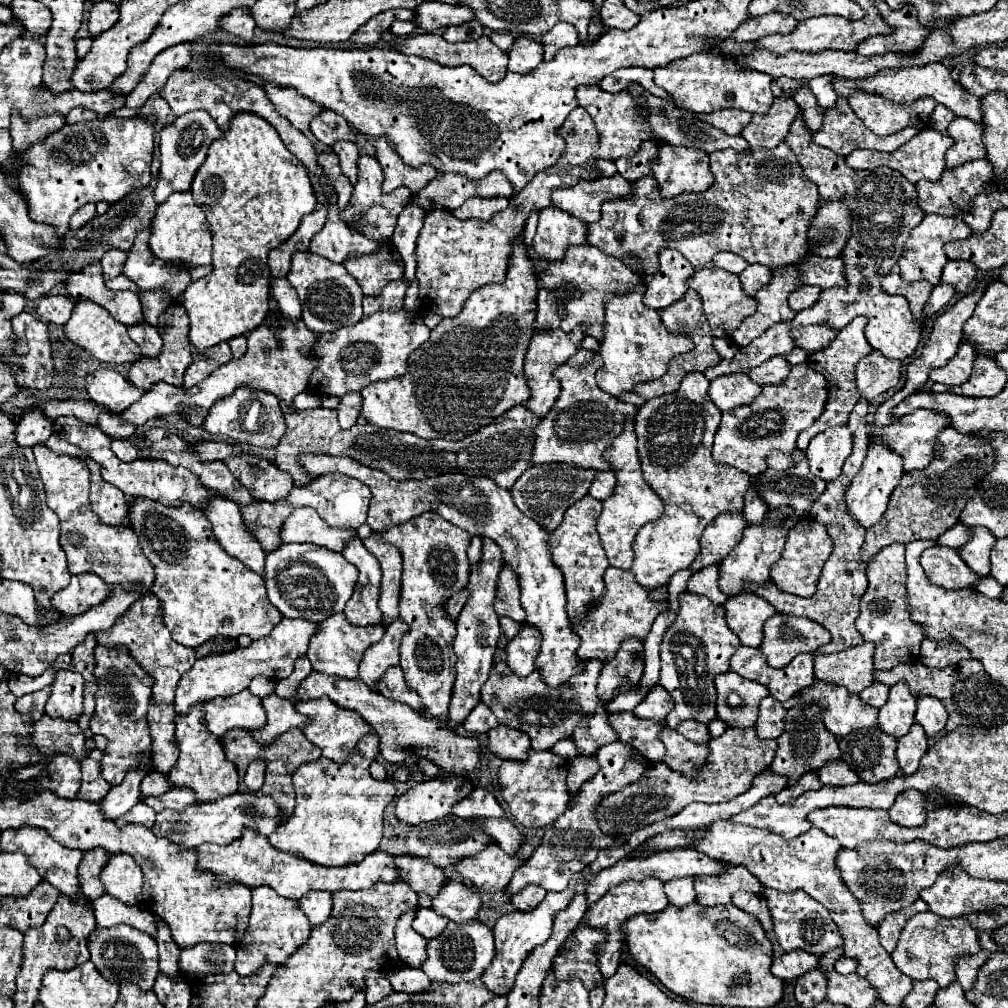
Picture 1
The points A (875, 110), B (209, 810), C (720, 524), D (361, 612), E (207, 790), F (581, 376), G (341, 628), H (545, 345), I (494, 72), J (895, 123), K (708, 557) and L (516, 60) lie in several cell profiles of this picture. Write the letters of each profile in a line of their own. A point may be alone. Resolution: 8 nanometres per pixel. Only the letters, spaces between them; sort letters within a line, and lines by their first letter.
A J
B
C K
D
E
F
G
H
I
L

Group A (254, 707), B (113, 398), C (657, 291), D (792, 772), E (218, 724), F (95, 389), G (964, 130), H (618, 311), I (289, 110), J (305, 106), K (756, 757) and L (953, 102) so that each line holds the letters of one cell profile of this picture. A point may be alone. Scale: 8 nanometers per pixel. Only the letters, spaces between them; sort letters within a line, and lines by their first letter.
A E
B F
C
D
G
H
I J
K
L

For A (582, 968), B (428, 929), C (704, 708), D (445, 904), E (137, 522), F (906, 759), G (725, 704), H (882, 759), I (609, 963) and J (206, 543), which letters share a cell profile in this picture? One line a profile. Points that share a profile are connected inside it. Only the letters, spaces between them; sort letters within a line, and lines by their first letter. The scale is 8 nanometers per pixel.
A
B
C
D
E J
F
G
H
I

